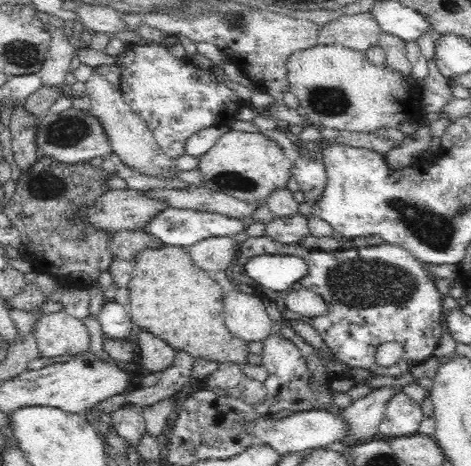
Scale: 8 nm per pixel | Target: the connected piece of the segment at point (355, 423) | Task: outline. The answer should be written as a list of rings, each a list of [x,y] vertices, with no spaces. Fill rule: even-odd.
[[[375,388],[369,395],[352,401],[351,405],[339,410],[339,415],[348,423],[348,439],[351,445],[369,441],[377,436],[387,402],[395,393],[401,391],[401,388]]]

